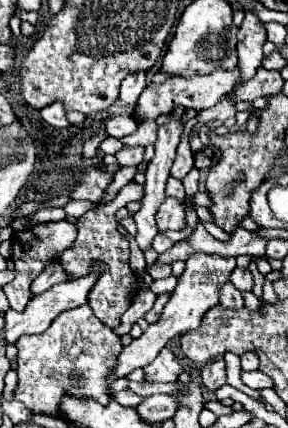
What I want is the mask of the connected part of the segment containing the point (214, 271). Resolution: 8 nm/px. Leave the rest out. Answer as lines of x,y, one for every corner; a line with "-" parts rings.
194,254
186,260
186,270
184,274
178,278
178,286
176,290
172,292
170,300
166,302
164,306
164,312
162,312
162,318
160,322
148,326
148,330
132,340
128,346
122,348
120,356
118,356
118,366
116,366
116,372
110,376
112,380
114,378
124,378
128,376
132,370
136,368
144,368
148,366
158,354
160,350
174,338
174,336
180,336
182,332
188,332
188,330
196,330
200,326
200,320
202,316
218,304
218,290
224,282
230,280
230,272
236,268
236,258
222,258
220,254

